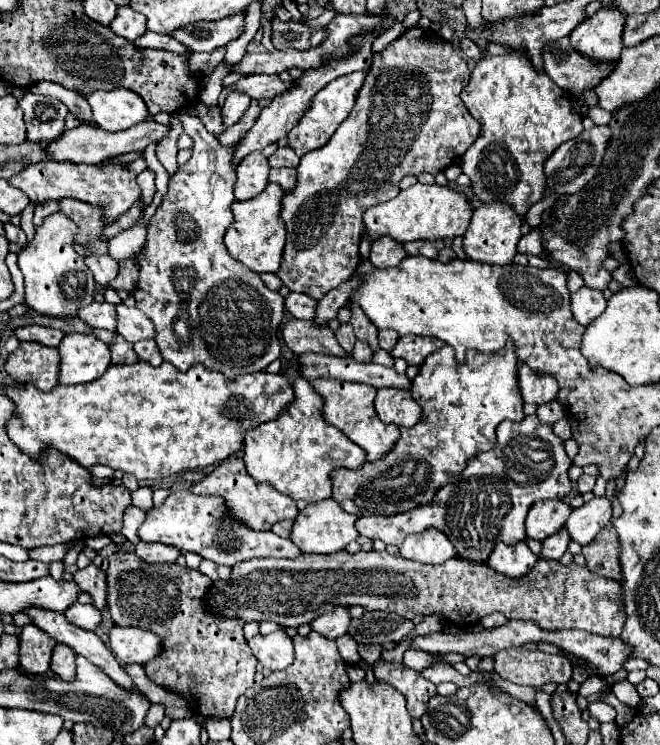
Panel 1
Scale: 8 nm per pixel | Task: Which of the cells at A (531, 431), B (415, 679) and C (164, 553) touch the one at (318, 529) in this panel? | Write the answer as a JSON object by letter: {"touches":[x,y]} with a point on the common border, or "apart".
{"A":{"touches":[356,527]},"B":"apart","C":"apart"}

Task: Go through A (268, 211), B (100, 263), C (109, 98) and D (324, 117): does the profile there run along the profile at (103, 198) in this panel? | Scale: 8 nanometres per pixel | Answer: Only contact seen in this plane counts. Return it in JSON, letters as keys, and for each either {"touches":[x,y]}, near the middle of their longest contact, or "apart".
{"A":"apart","B":"apart","C":"apart","D":"apart"}

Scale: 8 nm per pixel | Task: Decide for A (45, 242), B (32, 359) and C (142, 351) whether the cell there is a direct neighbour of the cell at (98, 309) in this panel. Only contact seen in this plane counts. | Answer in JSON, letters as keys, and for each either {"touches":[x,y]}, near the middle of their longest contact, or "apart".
{"A":{"touches":[83,307]},"B":"apart","C":"apart"}

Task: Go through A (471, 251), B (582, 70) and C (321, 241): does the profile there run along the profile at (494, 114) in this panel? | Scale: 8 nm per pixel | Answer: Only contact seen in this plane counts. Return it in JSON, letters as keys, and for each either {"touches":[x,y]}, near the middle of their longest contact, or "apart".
{"A":{"touches":[508,205]},"B":{"touches":[556,84]},"C":{"touches":[470,115]}}

